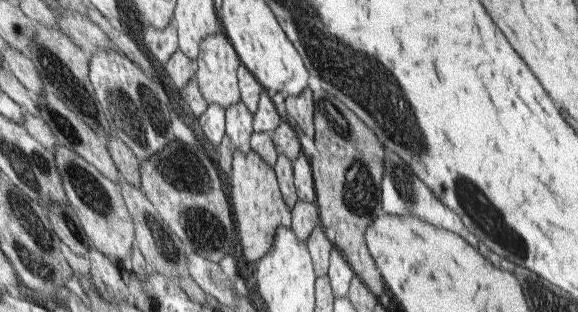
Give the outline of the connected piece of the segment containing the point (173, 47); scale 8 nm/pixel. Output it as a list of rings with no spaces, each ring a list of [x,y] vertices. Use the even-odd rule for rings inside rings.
[[[173,22],[160,30],[146,24],[142,34],[143,43],[145,43],[145,47],[147,47],[147,52],[145,53],[149,53],[153,59],[157,59],[155,61],[162,65],[168,61],[172,53],[177,51],[178,33]]]

